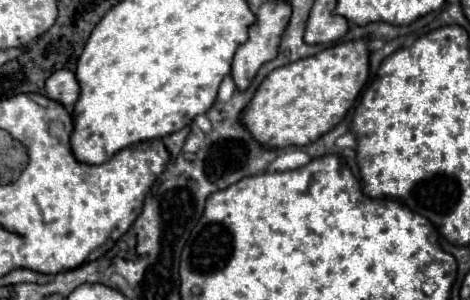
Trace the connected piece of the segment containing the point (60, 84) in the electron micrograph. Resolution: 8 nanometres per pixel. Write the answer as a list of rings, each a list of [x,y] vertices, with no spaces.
[[[70,68],[56,70],[48,80],[46,80],[46,96],[64,104],[68,110],[76,104],[80,96],[80,84],[76,84],[76,76]]]

